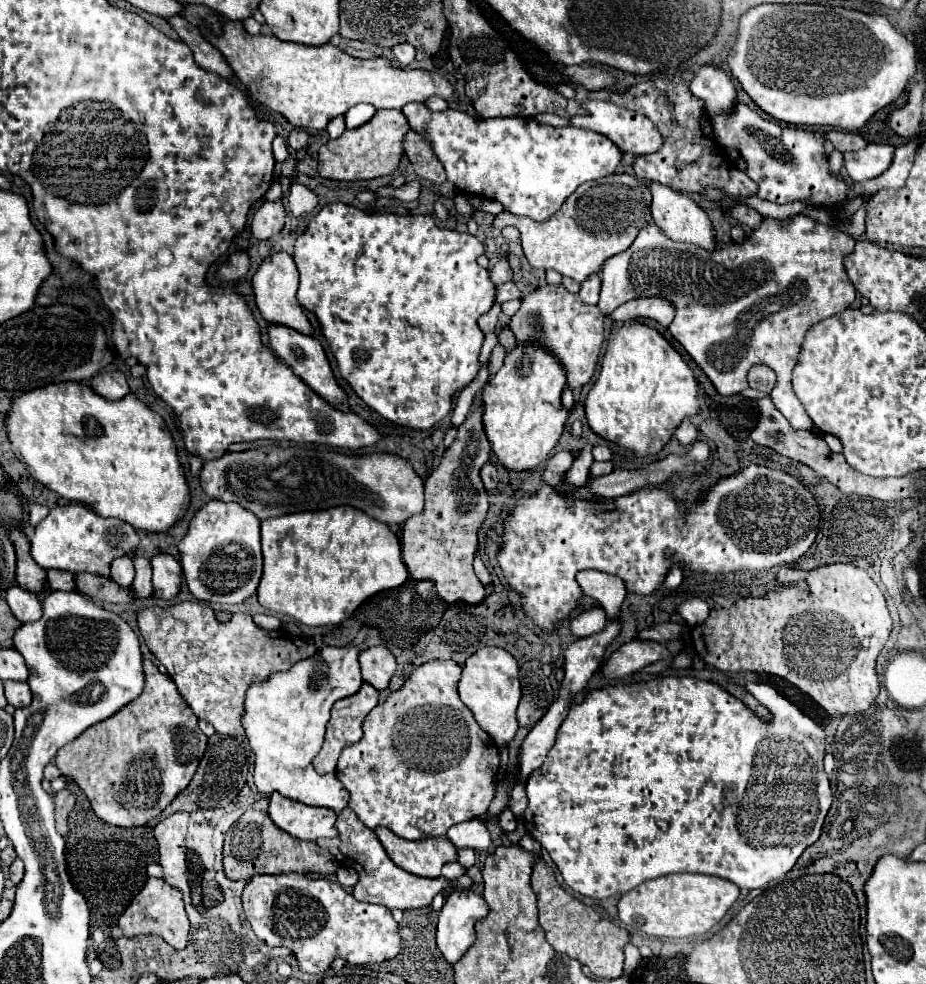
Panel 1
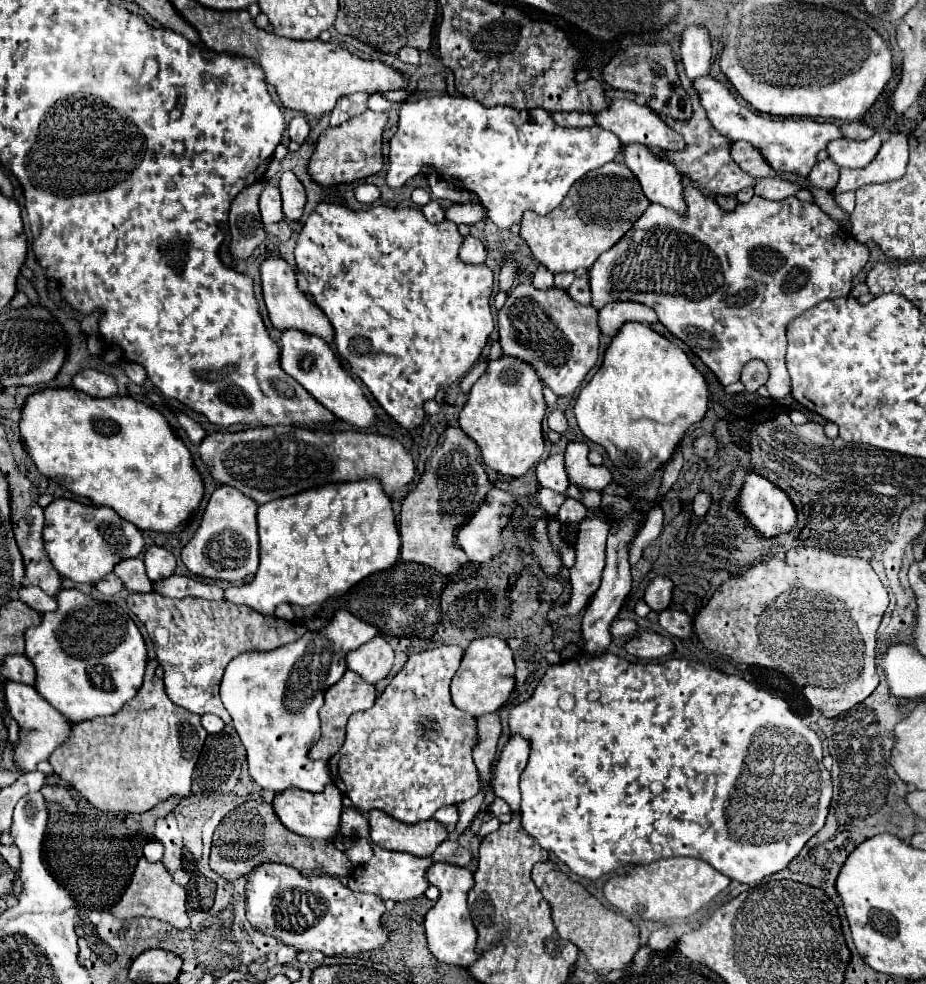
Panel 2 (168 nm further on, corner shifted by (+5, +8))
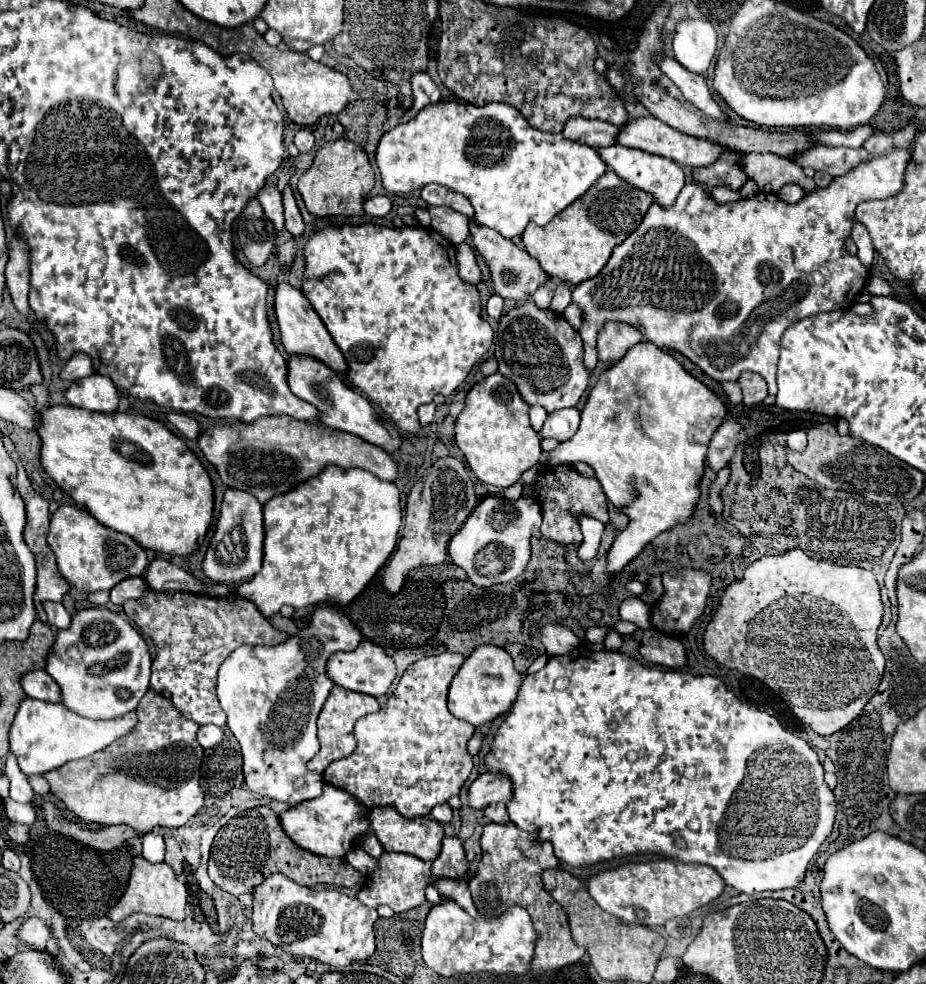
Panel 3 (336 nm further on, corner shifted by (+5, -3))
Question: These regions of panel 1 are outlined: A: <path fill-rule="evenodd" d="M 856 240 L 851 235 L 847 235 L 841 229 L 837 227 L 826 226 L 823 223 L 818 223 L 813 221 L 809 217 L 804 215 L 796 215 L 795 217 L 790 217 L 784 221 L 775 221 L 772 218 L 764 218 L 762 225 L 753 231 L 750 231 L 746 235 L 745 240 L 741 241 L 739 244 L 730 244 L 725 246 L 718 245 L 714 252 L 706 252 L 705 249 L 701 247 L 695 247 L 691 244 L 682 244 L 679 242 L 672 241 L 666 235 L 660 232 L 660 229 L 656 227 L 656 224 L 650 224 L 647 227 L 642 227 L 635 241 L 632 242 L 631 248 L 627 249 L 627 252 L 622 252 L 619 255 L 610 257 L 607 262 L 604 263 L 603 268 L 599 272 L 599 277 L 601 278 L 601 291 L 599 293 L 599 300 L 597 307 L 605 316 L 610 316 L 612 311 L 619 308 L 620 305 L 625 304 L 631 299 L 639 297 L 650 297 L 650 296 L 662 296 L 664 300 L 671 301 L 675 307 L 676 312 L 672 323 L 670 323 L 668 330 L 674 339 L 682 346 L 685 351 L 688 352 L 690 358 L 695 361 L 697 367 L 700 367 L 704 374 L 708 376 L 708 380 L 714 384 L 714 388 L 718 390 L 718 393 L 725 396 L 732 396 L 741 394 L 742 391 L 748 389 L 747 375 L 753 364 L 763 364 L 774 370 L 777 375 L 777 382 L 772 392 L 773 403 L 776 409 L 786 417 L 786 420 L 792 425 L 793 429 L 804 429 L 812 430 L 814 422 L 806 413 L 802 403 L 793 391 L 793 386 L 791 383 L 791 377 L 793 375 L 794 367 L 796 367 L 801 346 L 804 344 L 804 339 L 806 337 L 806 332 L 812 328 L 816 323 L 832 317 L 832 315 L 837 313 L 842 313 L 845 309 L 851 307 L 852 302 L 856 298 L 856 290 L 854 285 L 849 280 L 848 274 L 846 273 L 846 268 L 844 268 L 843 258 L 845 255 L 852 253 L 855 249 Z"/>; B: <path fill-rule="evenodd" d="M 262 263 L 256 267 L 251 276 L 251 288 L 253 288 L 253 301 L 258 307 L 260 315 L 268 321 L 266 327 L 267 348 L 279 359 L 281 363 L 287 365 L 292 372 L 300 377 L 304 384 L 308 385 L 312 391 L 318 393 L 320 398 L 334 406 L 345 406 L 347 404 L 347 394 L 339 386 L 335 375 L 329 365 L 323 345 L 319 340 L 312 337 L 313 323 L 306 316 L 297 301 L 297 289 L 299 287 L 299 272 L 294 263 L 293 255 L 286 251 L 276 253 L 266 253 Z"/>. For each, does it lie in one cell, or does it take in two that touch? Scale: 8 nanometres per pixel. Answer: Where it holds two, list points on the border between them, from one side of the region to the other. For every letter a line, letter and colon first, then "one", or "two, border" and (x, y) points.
A: one
B: two, border (269, 322), (285, 324), (299, 332), (311, 335)

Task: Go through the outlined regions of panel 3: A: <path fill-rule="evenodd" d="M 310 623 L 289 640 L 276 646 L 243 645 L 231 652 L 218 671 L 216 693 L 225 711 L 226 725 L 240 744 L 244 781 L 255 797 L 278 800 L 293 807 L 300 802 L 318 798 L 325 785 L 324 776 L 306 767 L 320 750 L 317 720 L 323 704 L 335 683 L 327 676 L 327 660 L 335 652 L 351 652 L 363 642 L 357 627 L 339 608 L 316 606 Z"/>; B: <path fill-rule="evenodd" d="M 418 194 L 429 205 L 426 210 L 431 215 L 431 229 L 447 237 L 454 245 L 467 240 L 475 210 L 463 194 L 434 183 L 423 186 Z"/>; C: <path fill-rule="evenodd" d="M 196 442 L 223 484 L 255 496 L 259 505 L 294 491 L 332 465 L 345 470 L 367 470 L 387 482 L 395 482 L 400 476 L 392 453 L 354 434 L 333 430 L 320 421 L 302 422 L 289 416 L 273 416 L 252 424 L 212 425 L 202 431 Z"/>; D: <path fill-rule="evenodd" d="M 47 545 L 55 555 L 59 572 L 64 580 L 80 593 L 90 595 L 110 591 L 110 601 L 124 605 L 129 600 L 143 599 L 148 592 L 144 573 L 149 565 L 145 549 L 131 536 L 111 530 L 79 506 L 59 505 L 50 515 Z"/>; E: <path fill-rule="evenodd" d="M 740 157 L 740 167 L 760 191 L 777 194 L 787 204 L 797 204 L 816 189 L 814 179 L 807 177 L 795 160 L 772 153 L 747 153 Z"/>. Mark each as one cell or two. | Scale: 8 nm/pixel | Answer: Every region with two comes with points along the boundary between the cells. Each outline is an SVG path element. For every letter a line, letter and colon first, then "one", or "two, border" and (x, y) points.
A: one
B: two, border (429, 206), (452, 207), (472, 220)
C: one
D: two, border (142, 576), (132, 575), (127, 577), (117, 583), (110, 591)
E: two, border (776, 193), (785, 184), (789, 183), (795, 183), (806, 193)

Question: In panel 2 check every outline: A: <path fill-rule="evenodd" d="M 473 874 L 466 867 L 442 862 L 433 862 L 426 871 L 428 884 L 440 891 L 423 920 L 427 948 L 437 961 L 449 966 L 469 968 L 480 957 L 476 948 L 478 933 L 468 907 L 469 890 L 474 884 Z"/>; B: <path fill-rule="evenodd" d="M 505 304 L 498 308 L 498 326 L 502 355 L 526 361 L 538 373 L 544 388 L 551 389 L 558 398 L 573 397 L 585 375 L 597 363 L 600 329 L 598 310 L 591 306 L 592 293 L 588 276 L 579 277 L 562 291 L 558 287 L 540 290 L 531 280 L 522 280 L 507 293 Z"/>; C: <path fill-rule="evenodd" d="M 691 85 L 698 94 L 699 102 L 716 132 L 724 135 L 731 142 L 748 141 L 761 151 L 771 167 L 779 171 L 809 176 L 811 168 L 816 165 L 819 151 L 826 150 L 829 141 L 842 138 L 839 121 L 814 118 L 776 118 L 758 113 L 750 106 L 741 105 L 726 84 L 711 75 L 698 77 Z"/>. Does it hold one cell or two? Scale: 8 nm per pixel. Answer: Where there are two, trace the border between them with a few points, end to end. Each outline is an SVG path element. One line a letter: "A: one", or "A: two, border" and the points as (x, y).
A: one
B: two, border (566, 291), (575, 301), (590, 305)
C: one

